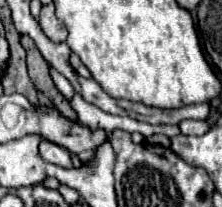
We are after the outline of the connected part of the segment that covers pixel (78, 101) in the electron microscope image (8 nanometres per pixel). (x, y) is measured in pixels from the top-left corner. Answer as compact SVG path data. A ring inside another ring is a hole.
M74 94L74 98L70 100L70 106L76 110L78 120L82 126L90 128L90 130L126 130L126 132L140 132L144 136L154 136L154 134L164 134L168 138L178 136L180 130L178 126L172 124L146 124L146 122L138 122L130 116L114 116L108 114L100 108L96 108L94 104L88 104L80 94Z

